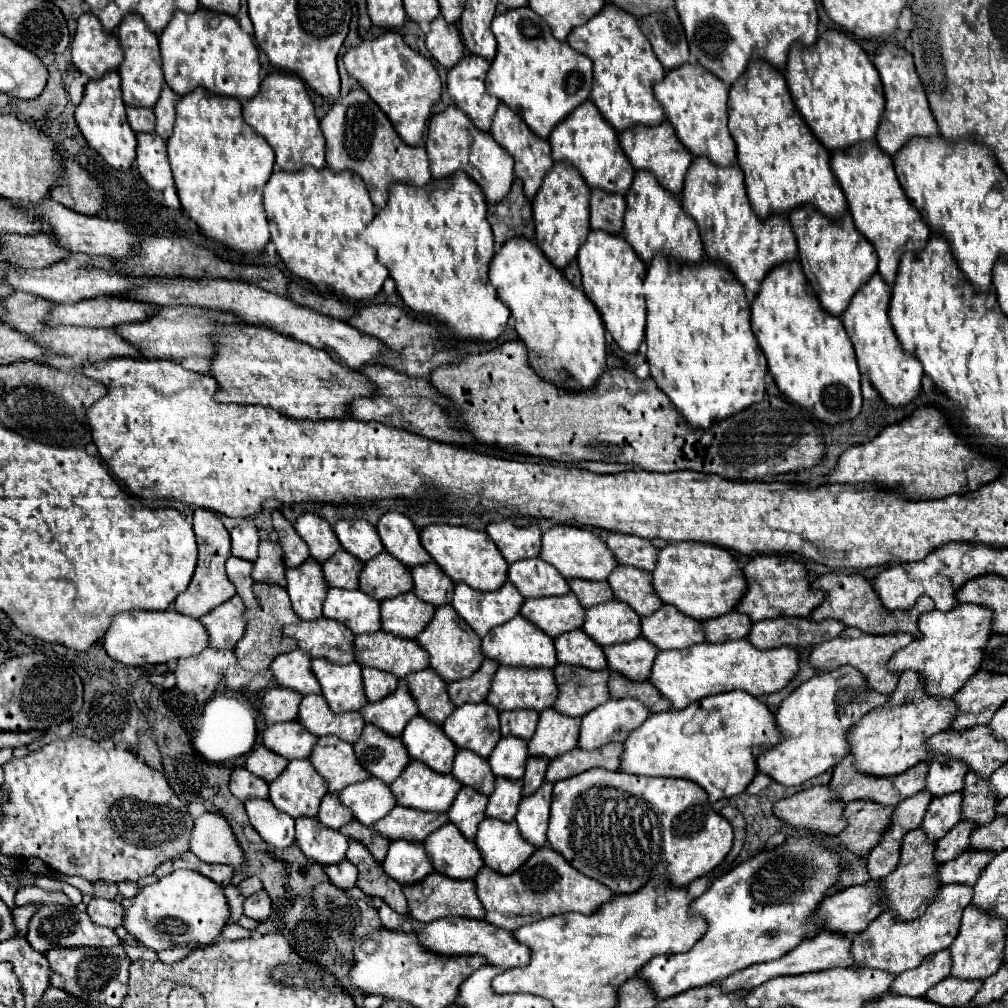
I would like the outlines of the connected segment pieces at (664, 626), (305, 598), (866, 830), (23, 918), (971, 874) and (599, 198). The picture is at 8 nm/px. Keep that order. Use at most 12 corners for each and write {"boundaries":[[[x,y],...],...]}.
{"boundaries":[[[669,604],[641,618],[657,650],[703,642],[699,622]],[[307,558],[287,570],[287,594],[301,620],[321,618],[327,584]],[[853,802],[837,836],[857,858],[877,844],[893,808]],[[29,904],[13,910],[17,936],[27,934],[27,922],[39,906]],[[963,852],[937,868],[941,886],[973,886],[993,856]],[[591,192],[591,230],[619,236],[625,196]]]}

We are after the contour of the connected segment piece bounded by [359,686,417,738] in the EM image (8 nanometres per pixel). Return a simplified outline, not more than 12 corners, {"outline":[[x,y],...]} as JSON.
{"outline":[[405,688],[359,714],[367,724],[399,738],[417,716]]}

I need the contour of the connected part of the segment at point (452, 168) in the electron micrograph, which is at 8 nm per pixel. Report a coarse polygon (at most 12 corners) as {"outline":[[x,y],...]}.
{"outline":[[467,114],[431,118],[435,180],[465,172],[489,204],[507,196],[513,158]]}

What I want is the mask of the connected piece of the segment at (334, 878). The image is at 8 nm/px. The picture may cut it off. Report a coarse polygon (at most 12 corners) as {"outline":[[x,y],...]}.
{"outline":[[349,860],[325,868],[331,884],[351,890],[357,882],[357,868]]}

